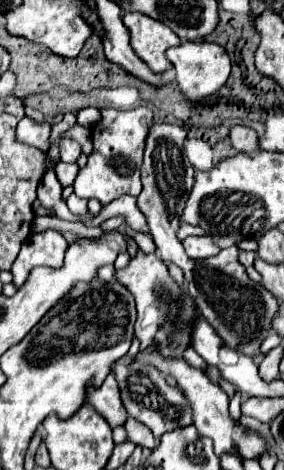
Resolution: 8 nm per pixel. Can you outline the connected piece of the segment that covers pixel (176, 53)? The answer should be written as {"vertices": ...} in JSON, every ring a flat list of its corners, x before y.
{"vertices":[[204,40,202,42,182,42,180,46,170,48,166,52,166,56,176,68,178,88,192,102,204,100,204,98,212,96,214,92,218,92,230,76,230,56,228,56,226,48,220,44,212,44,212,42,204,42]]}

